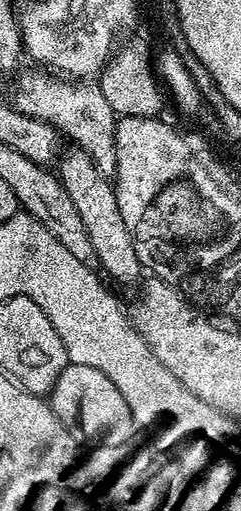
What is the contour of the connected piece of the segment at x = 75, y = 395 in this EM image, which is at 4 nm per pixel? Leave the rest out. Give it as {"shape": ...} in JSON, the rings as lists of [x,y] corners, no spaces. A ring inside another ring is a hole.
{"shape":[[[87,363],[66,365],[59,379],[55,379],[55,385],[47,394],[47,400],[59,423],[63,423],[67,431],[71,431],[78,446],[115,447],[134,440],[135,422],[131,415],[131,407],[127,407],[119,387],[115,387],[115,383],[111,383],[111,379],[107,379],[107,375],[99,371],[99,367],[91,367]]]}

